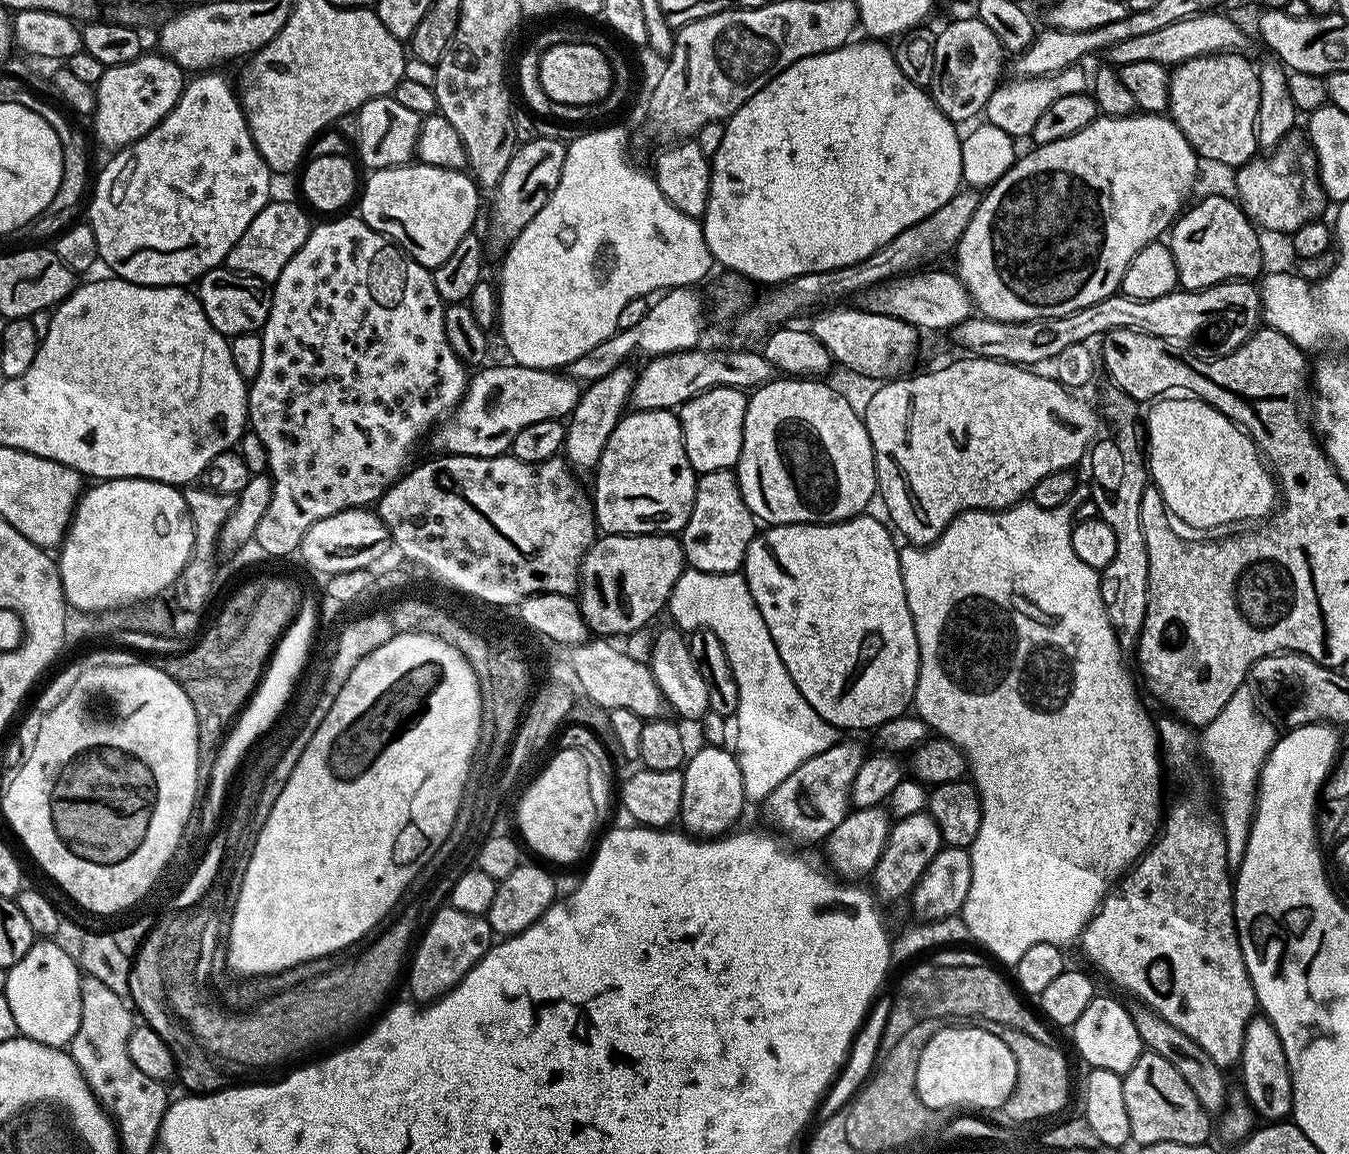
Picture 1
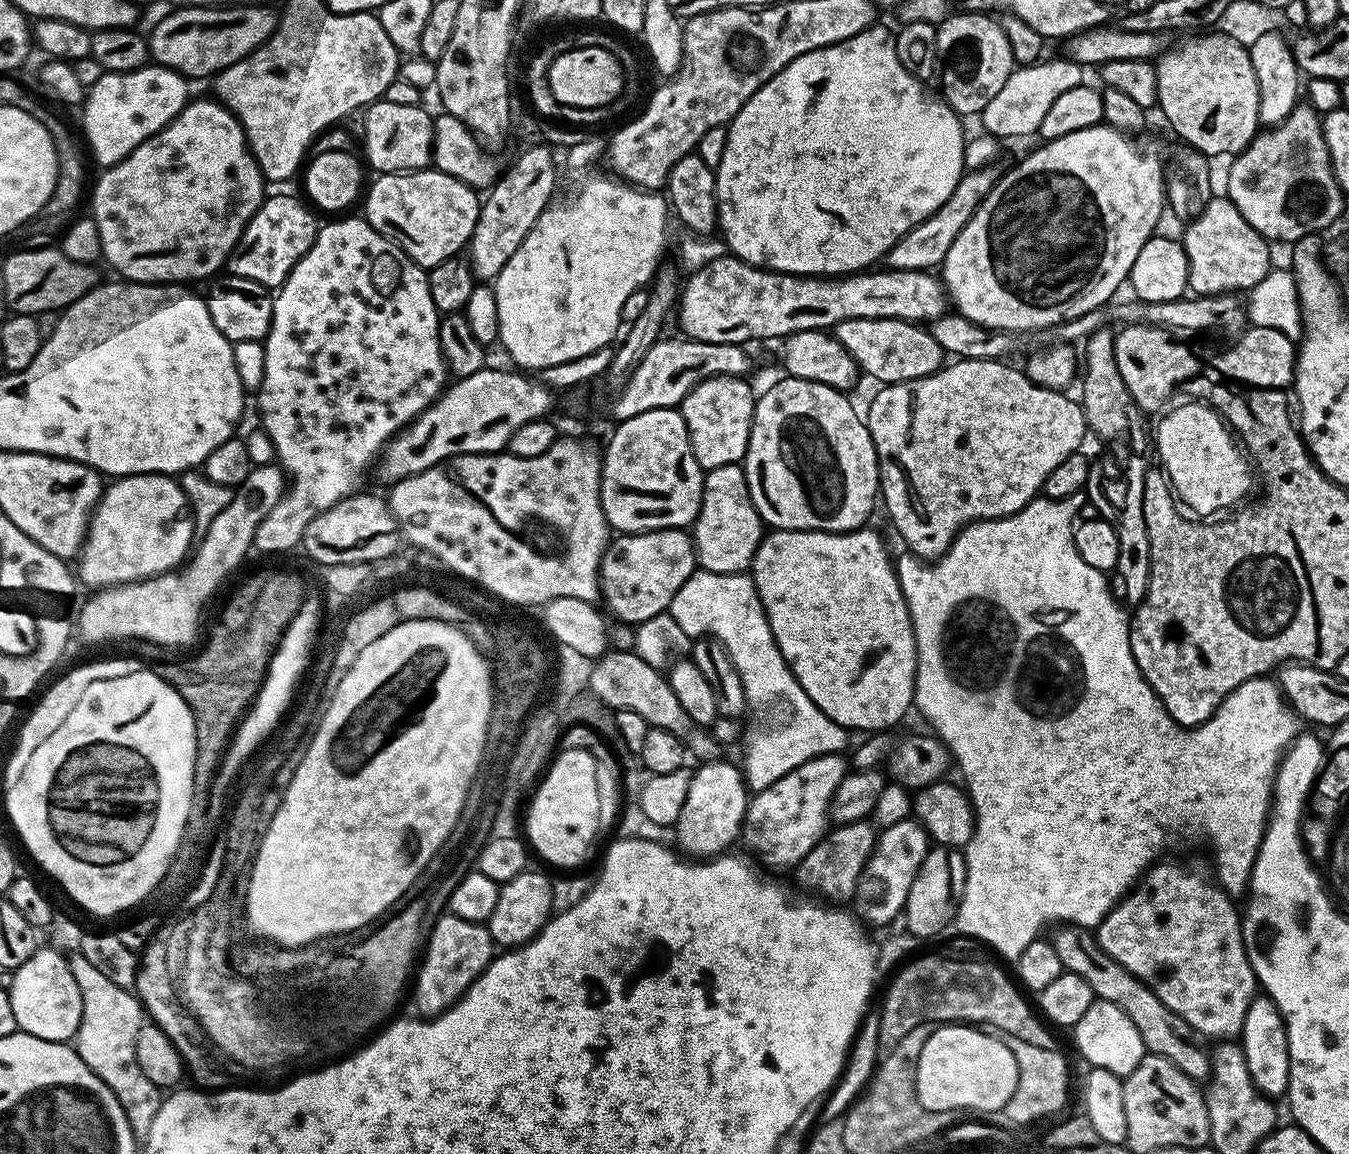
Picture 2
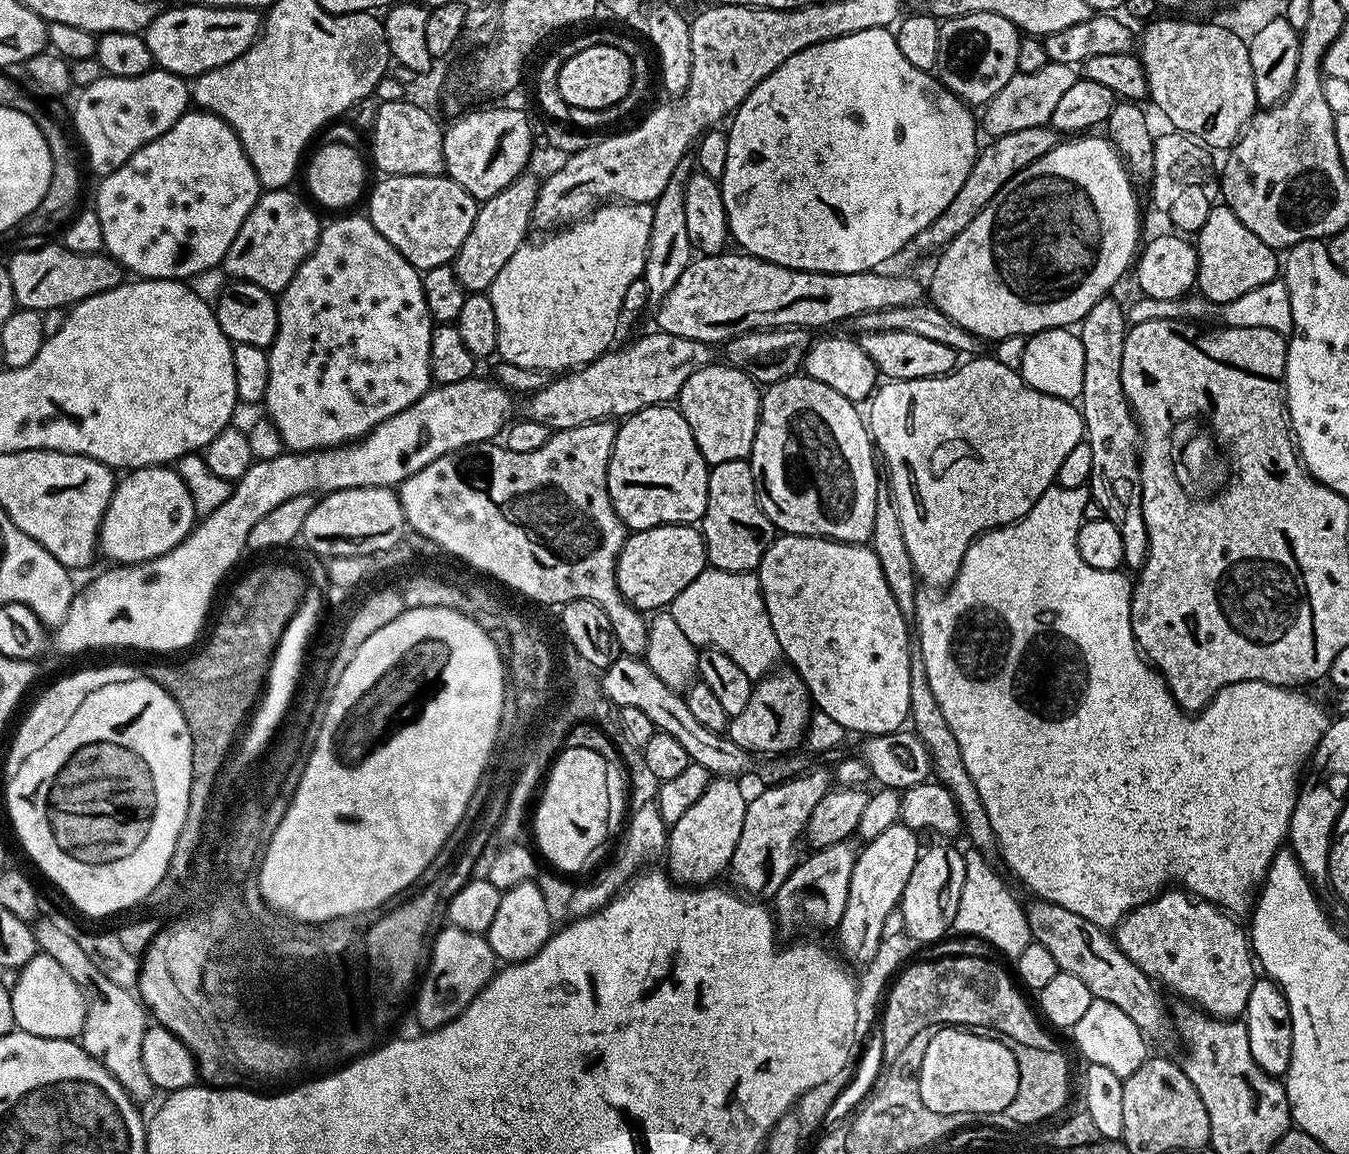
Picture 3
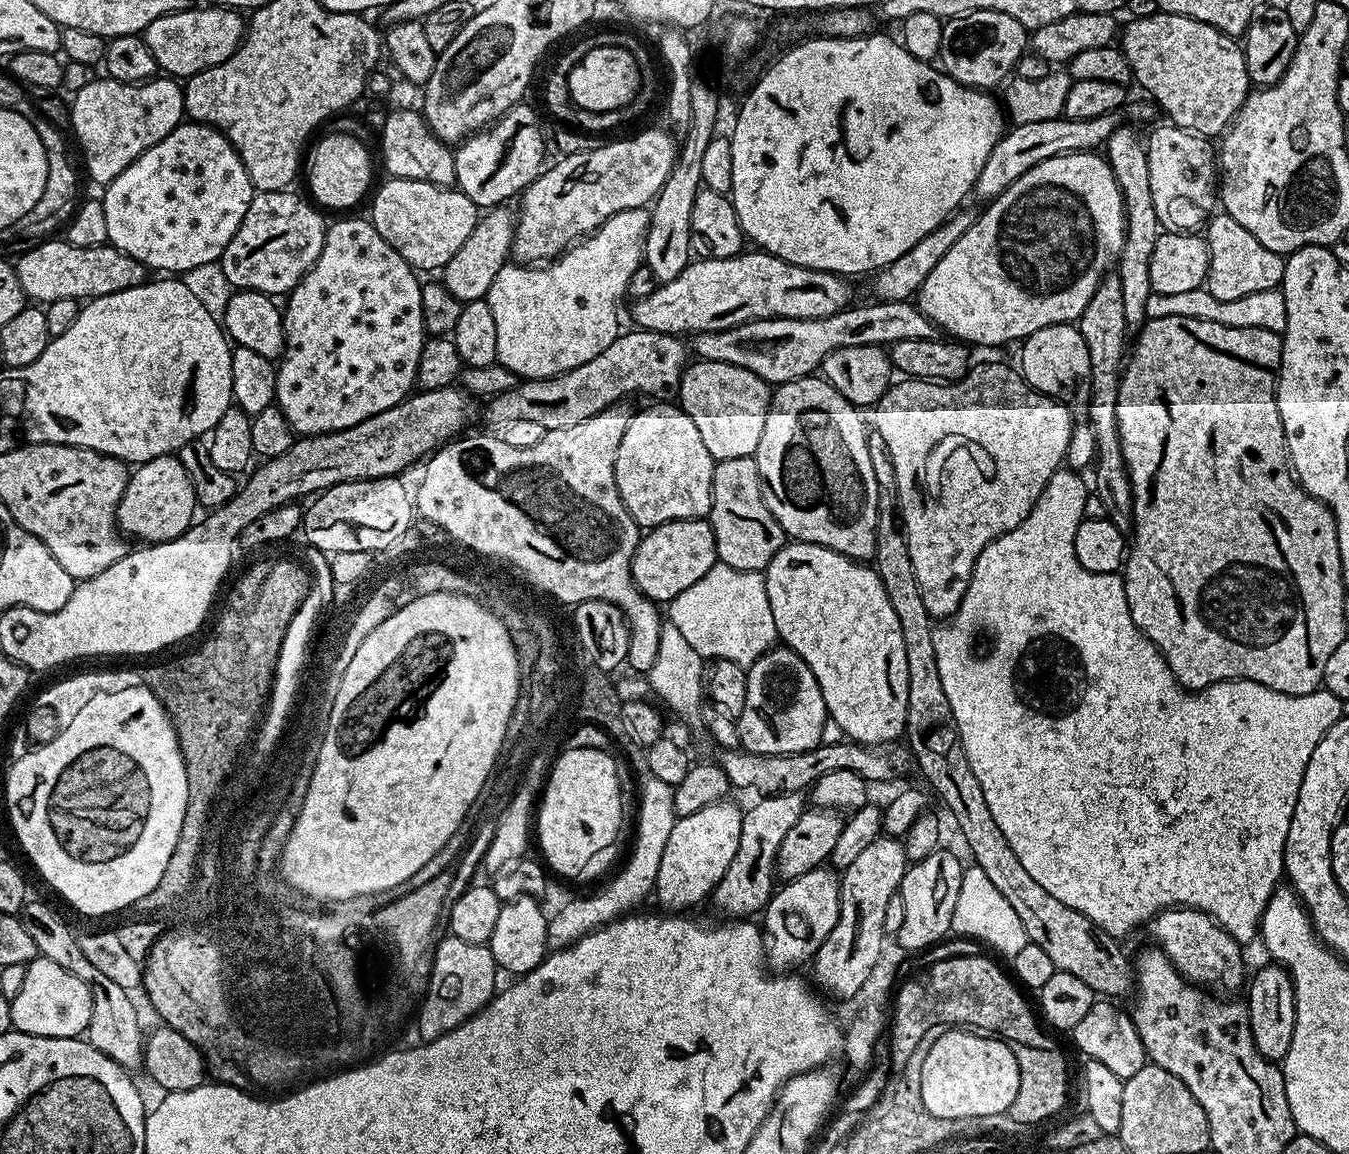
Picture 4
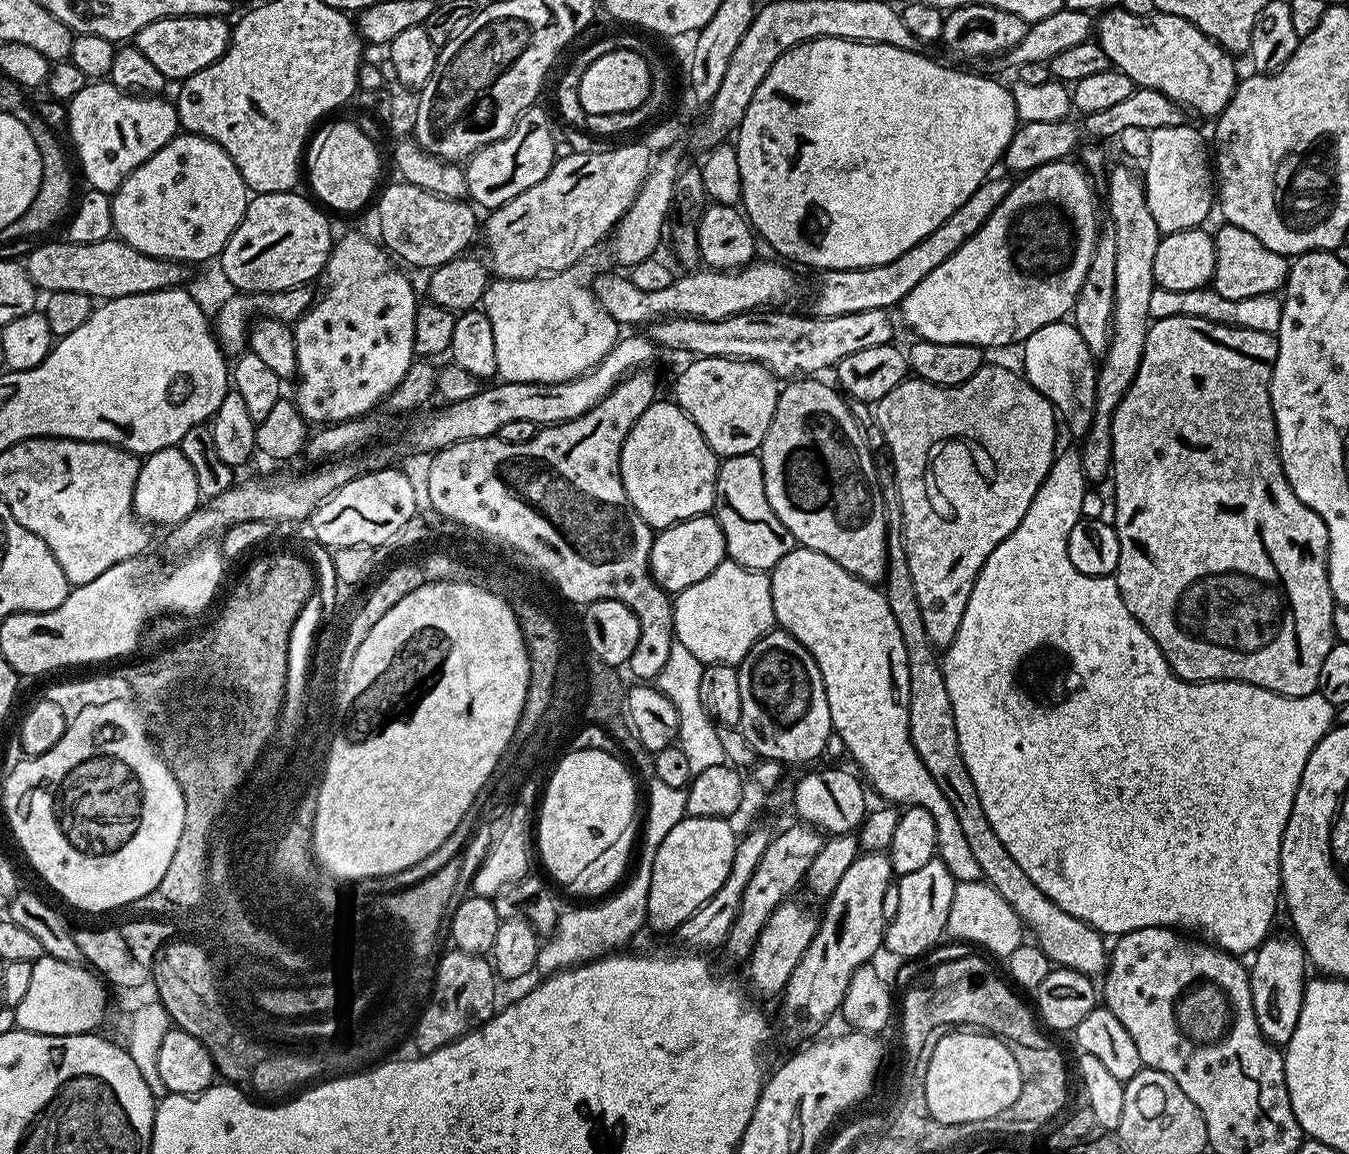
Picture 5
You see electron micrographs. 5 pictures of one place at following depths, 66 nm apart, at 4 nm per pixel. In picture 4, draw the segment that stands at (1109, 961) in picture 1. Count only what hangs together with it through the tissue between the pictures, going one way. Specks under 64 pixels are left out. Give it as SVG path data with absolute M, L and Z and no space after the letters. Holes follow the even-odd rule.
M1168 908L1151 920L1151 928L1155 947L1164 951L1172 965L1193 984L1212 990L1225 988L1228 994L1245 987L1242 946L1213 916L1193 908Z

